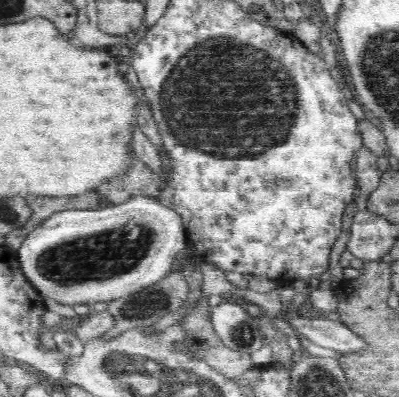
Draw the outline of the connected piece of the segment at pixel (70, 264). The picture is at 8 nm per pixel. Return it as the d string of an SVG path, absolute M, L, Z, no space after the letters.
M135 195L119 204L104 205L104 207L98 207L96 209L68 208L67 210L60 211L60 213L56 213L56 215L52 214L52 217L48 217L46 221L43 221L26 236L16 252L22 273L42 297L51 297L56 300L56 302L71 307L75 304L87 304L92 306L96 302L108 303L114 299L120 299L120 297L133 295L143 287L148 287L148 285L152 285L156 283L156 281L160 281L163 277L166 277L172 271L172 262L175 257L182 254L184 249L188 248L186 235L187 232L183 226L182 218L176 211L164 206L158 197Z

